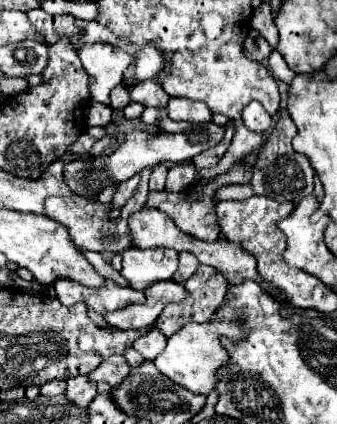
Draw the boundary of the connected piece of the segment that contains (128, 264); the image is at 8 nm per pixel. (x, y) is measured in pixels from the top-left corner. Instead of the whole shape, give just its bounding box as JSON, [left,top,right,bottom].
[121,249,177,291]

